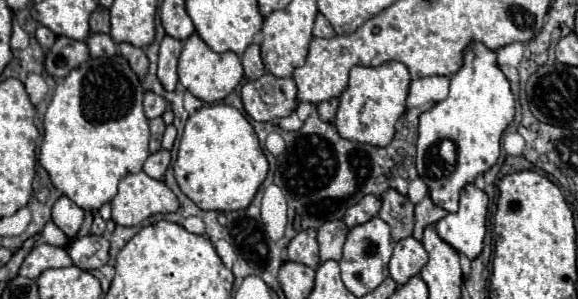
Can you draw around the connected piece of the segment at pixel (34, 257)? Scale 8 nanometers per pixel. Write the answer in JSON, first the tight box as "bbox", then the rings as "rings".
{"bbox":[18,245,72,279],"rings":[[[36,245],[30,255],[26,255],[24,263],[20,265],[18,275],[28,277],[28,279],[38,279],[42,271],[52,269],[52,267],[70,267],[72,259],[68,257],[64,247],[54,247],[54,245]]]}

